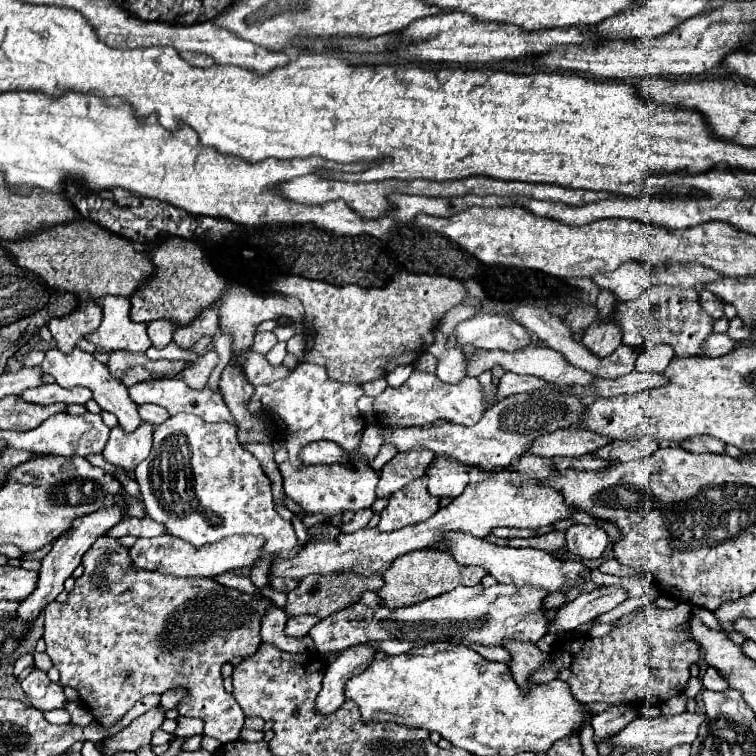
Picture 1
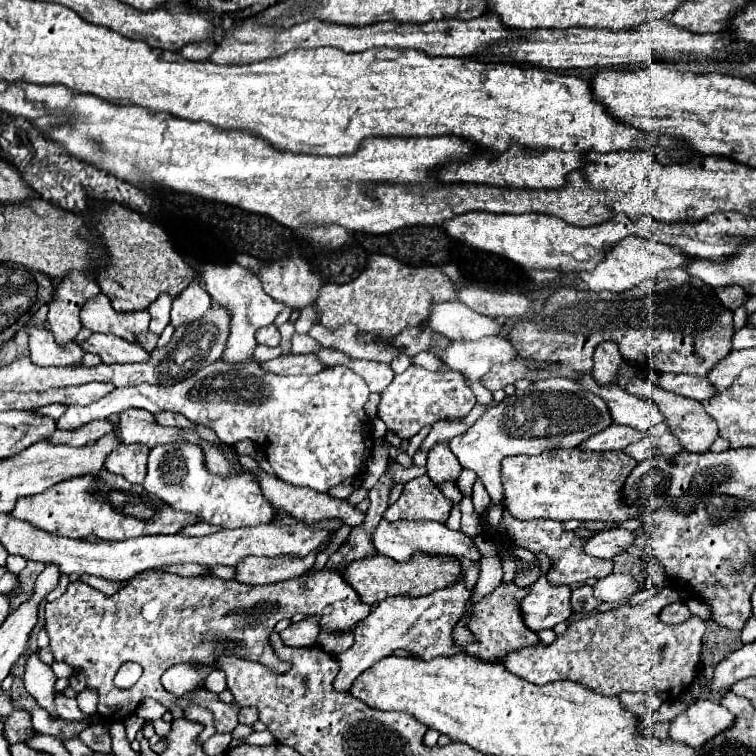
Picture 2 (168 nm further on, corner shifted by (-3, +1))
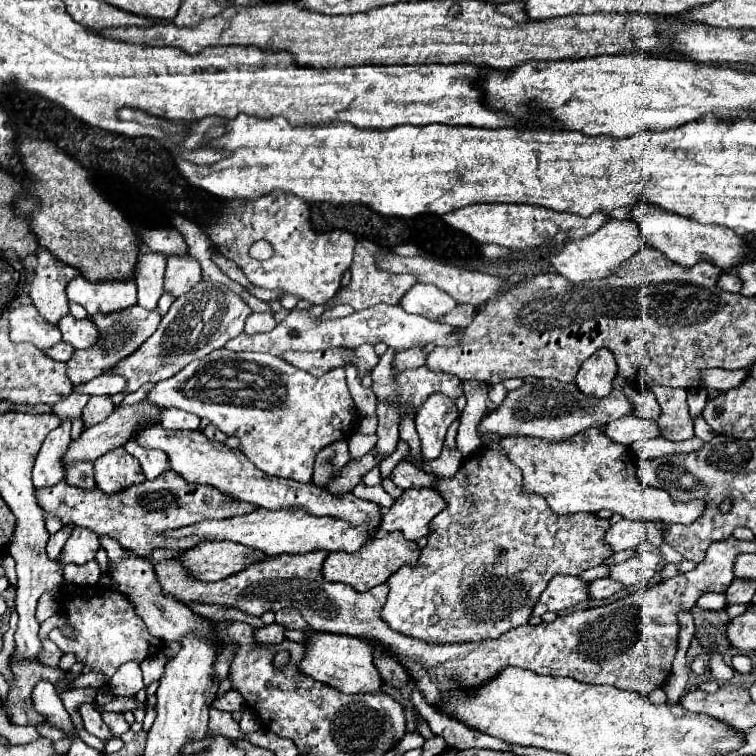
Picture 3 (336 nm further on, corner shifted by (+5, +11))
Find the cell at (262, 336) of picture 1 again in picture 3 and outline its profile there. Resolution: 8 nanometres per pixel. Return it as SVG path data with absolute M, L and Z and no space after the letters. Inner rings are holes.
M252 313L246 319L244 333L248 333L248 335L266 333L266 331L272 331L274 327L276 327L276 321L274 321L274 315L272 313Z

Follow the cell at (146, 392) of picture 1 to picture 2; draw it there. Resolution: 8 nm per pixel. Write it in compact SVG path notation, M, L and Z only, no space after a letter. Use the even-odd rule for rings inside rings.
M216 361L182 383L116 387L110 395L92 405L68 407L56 423L60 429L74 429L82 423L104 419L130 407L146 409L150 413L182 413L192 423L212 427L228 445L252 439L266 447L266 459L282 481L292 483L294 487L310 487L328 493L330 487L360 475L368 463L374 447L374 441L370 443L372 435L364 413L368 395L366 381L344 365L326 367L314 375L276 377L262 371L256 361L240 365Z

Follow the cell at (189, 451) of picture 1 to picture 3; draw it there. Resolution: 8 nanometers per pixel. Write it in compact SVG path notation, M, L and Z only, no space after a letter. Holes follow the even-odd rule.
M134 439L128 441L128 443L124 445L124 449L126 449L126 453L134 455L134 457L140 461L146 479L156 479L156 477L162 475L166 469L170 469L168 457L166 457L162 451L158 451L158 449L144 449L144 447L138 445Z

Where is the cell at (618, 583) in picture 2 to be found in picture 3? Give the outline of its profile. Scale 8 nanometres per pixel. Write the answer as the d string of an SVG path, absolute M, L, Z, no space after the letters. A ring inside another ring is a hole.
M646 551L624 563L614 565L610 571L610 579L626 587L628 585L648 585L658 575L660 569L662 569L662 557L658 553Z

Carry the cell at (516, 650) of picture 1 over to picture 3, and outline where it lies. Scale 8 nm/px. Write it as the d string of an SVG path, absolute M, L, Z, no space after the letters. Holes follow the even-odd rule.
M482 447L478 449L474 455L470 455L468 459L462 461L458 473L450 479L444 477L436 477L436 483L432 485L432 489L436 489L448 503L448 507L434 517L432 521L432 533L428 537L428 545L420 551L418 557L418 565L416 567L408 567L404 565L402 569L398 569L390 579L390 595L386 599L386 605L382 609L382 619L398 633L404 633L408 637L414 639L422 639L428 643L468 643L468 641L486 641L486 639L498 639L502 633L526 625L534 605L538 603L538 597L542 593L542 589L546 589L548 581L556 575L580 575L582 571L590 569L590 567L598 567L602 565L614 551L606 545L604 541L604 533L610 527L608 519L600 519L596 513L588 515L588 513L568 513L568 515L556 515L554 511L548 509L546 501L542 501L542 497L534 497L530 493L526 493L522 489L522 471L506 457L506 453L502 453L502 449L490 449L490 447Z

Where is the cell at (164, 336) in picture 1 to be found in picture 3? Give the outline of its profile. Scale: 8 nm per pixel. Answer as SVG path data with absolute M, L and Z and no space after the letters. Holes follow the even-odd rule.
M140 253L134 273L136 273L136 285L138 285L138 305L144 309L154 309L160 295L164 293L162 279L164 279L164 267L166 257L162 253Z

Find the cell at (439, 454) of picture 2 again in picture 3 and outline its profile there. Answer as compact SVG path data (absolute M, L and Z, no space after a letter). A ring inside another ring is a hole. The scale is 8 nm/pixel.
M432 393L422 403L422 409L416 411L414 423L416 423L418 437L422 441L424 459L436 459L440 455L446 431L458 415L460 411L456 403L442 393Z

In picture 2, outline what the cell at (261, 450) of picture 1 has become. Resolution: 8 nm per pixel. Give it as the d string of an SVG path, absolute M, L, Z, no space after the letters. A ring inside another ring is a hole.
M244 439L244 441L236 443L234 449L236 449L238 455L250 455L250 457L256 459L256 461L266 459L266 455L262 455L262 451L258 451L258 447L254 447L254 443L250 443L250 439Z

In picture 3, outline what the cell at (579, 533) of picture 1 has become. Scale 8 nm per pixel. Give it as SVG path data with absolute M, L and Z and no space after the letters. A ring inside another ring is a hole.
M622 519L606 531L606 543L612 547L612 551L634 549L642 543L644 535L646 535L644 523Z

